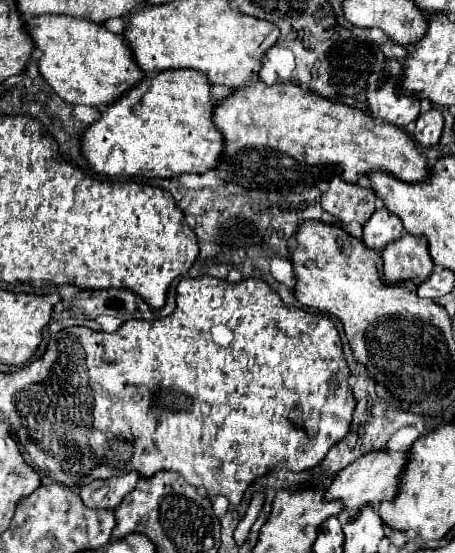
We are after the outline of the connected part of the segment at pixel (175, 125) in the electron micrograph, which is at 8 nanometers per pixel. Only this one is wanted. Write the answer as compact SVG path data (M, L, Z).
M165 70L159 74L149 74L143 78L141 84L137 84L135 88L131 88L125 96L121 96L119 100L115 100L113 104L109 104L105 108L105 112L101 114L101 118L89 126L89 130L83 134L83 156L89 160L89 164L93 166L95 172L99 174L107 174L107 176L139 176L139 178L177 178L181 174L205 174L209 170L213 170L223 154L223 134L219 132L219 128L213 124L213 110L217 106L217 98L211 98L209 94L211 84L209 80L205 80L205 72L193 72L193 70Z

